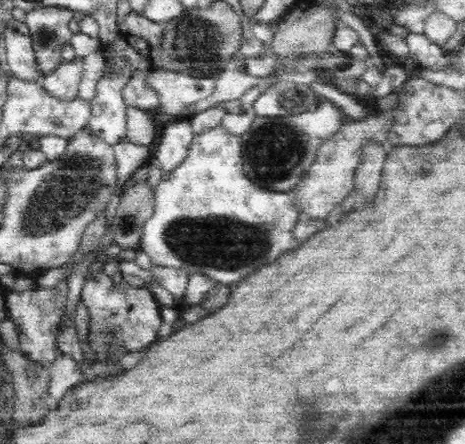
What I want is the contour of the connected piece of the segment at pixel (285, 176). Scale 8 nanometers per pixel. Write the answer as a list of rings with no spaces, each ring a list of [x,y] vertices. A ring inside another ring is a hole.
[[[318,97],[316,108],[312,110],[280,117],[256,117],[250,129],[241,135],[246,174],[262,188],[271,191],[295,190],[308,174],[308,170],[316,164],[323,145],[335,138],[336,134],[342,133],[344,126],[351,121],[348,114],[342,110],[342,106],[338,106],[332,98],[324,97]]]

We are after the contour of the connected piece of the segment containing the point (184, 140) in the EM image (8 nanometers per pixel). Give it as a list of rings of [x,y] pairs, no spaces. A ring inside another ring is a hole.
[[[183,114],[180,118],[168,120],[160,131],[156,147],[156,163],[163,169],[174,168],[186,156],[186,148],[192,142],[194,126],[190,115]]]

